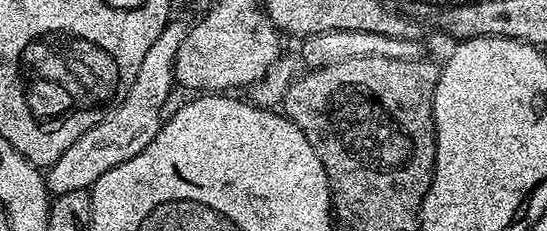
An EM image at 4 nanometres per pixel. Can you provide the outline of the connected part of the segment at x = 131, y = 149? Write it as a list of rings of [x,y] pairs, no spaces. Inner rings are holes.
[[[178,18],[168,21],[160,37],[149,46],[144,61],[141,62],[137,78],[133,80],[129,94],[116,105],[114,111],[104,118],[101,123],[85,132],[57,160],[45,174],[47,191],[54,197],[67,194],[72,190],[90,189],[99,180],[100,175],[107,173],[113,166],[136,157],[153,140],[163,125],[161,110],[175,86],[173,64],[177,50],[187,36],[188,23]]]

